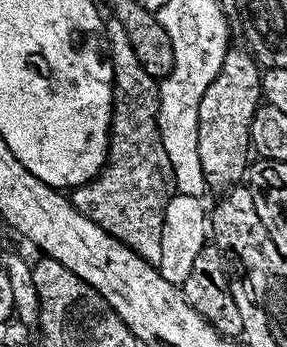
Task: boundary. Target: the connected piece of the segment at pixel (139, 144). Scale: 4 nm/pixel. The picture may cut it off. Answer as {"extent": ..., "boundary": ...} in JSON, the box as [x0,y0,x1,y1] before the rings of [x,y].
{"extent":[71,20,173,266],"boundary":[[[105,20],[107,55],[113,67],[113,121],[109,123],[109,153],[101,171],[85,184],[72,189],[71,199],[75,210],[82,212],[91,222],[103,226],[119,242],[135,250],[148,264],[156,266],[163,258],[163,218],[173,188],[173,167],[167,150],[163,150],[163,138],[159,134],[157,115],[161,105],[158,77],[147,74],[132,48],[123,26],[117,20]]]}

